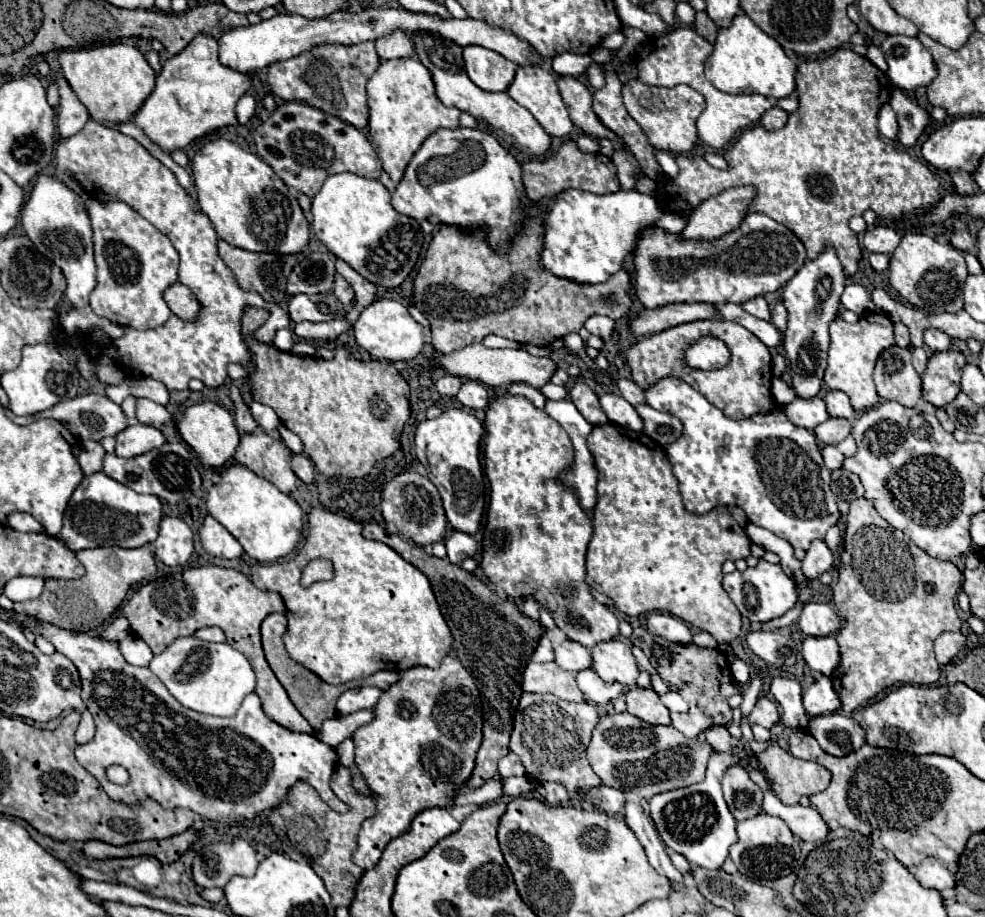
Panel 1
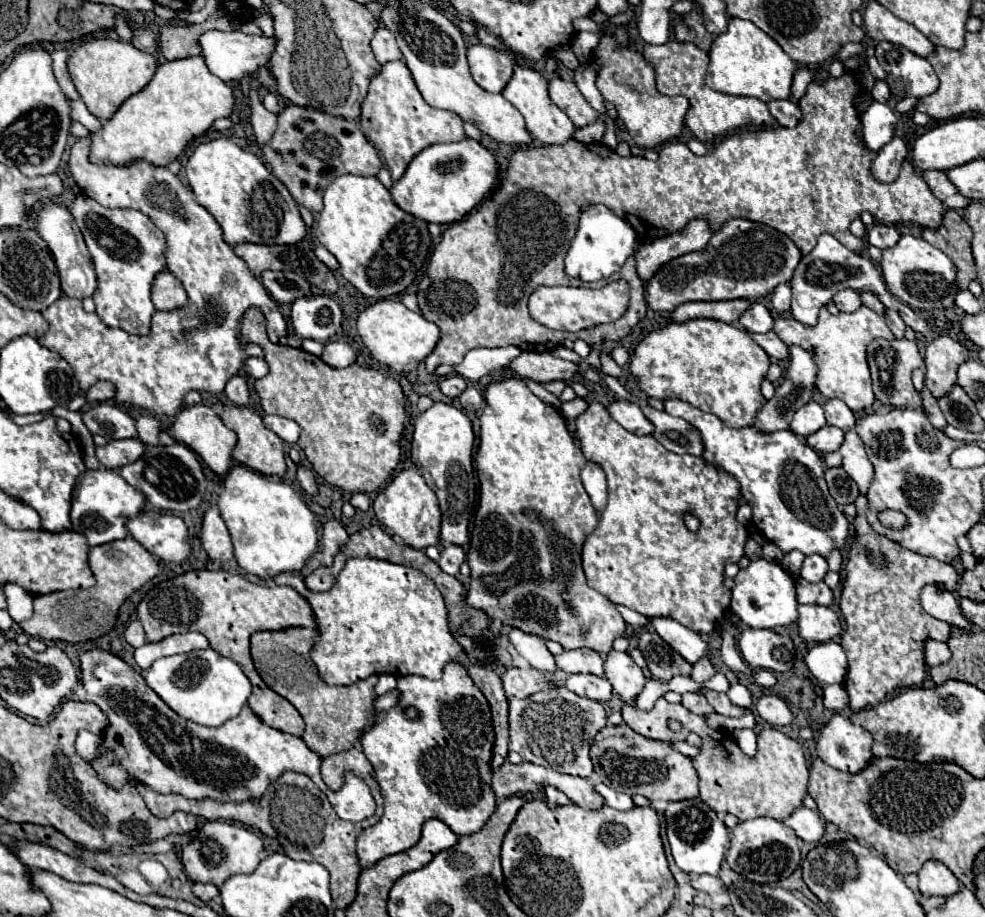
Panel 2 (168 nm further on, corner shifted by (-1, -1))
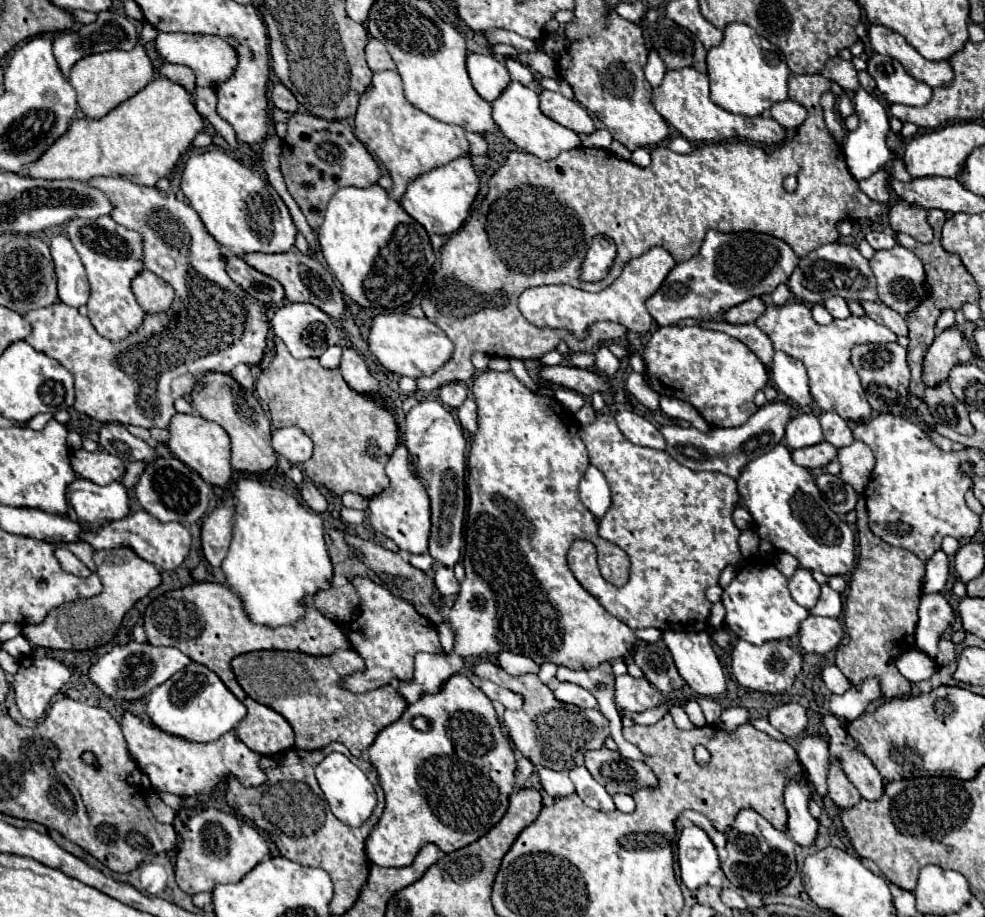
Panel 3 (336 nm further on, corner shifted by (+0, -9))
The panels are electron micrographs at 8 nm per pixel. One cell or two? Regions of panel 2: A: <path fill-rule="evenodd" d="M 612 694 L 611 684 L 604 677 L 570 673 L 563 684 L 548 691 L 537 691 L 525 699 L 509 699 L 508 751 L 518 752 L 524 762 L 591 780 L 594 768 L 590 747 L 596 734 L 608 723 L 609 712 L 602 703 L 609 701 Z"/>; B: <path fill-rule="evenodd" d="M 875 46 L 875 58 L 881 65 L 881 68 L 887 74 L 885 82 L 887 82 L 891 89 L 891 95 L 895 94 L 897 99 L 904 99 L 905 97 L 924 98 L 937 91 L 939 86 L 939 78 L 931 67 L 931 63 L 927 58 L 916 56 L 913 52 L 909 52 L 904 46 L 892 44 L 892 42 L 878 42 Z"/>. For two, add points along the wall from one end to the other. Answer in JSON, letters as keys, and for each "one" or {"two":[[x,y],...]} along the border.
{"A":{"two":[[563,684],[578,695],[602,702]]},"B":"one"}

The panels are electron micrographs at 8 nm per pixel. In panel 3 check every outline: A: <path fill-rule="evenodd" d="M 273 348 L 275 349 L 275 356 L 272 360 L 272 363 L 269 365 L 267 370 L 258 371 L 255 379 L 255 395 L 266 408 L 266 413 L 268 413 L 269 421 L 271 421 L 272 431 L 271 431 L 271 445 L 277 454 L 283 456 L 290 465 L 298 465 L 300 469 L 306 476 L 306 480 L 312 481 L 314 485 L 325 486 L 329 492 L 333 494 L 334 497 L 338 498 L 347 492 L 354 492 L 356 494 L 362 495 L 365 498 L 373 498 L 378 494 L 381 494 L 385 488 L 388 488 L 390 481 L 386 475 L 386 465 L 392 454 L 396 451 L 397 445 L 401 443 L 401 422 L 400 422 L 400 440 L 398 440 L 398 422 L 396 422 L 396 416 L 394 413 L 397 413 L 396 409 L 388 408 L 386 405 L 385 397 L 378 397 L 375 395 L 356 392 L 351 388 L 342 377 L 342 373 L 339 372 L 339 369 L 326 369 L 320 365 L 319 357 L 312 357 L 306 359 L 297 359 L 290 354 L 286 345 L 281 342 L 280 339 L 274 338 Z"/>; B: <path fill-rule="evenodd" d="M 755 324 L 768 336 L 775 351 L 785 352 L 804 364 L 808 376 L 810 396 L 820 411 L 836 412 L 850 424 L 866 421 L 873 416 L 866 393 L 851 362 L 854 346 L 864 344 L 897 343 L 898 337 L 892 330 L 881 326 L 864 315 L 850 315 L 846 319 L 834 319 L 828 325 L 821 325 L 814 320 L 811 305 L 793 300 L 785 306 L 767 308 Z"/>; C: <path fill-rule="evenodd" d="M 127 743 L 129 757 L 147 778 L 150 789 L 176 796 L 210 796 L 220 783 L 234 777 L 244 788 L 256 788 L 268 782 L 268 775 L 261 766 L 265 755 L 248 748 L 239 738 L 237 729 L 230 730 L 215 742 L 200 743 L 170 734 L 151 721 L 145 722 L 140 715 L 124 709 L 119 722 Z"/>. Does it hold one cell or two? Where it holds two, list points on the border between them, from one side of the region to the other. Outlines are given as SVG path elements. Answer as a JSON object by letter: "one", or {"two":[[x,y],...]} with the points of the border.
{"A":{"two":[[272,428],[295,425],[311,440],[312,453],[300,466]]},"B":"one","C":"one"}

